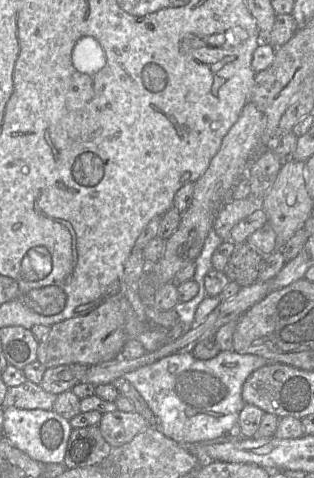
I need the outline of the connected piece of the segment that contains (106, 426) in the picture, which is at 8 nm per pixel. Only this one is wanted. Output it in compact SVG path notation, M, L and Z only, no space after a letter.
M116 409L102 414L98 427L107 443L115 448L130 442L148 427L148 422L136 411L124 412Z

